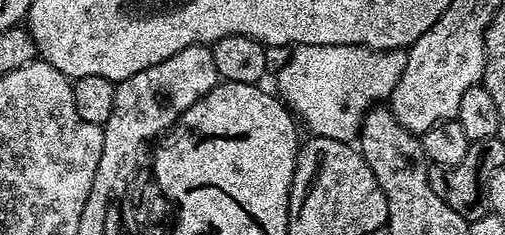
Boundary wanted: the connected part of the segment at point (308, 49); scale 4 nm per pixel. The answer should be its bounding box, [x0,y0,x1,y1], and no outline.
[278,44,407,143]

